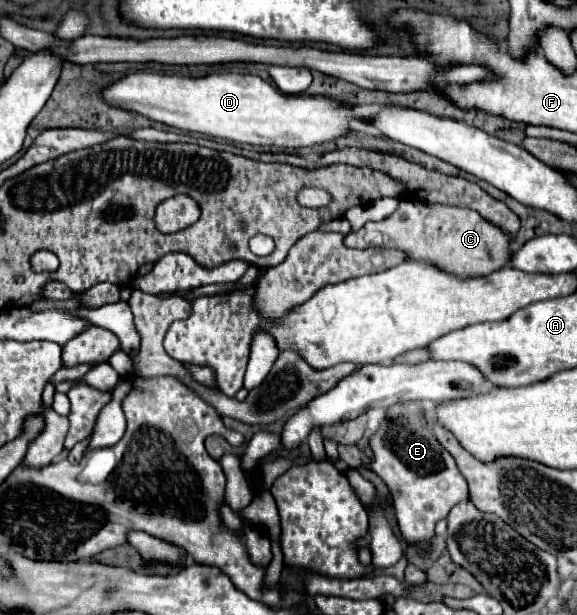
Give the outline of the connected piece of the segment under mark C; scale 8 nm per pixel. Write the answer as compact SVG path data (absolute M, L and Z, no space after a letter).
M401 200L399 208L385 220L367 222L361 230L345 236L347 248L397 248L413 260L429 260L457 276L487 276L501 270L511 260L513 236L487 222L479 212L445 204L427 204L419 200Z

